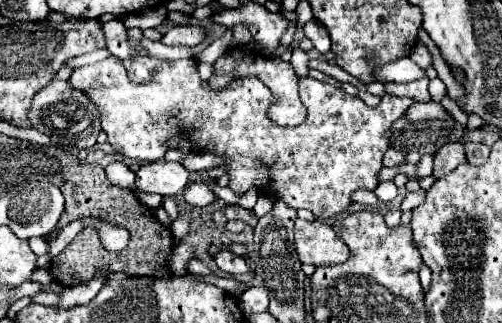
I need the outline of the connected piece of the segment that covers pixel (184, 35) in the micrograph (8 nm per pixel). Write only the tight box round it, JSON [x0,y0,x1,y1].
[162,25,206,47]

